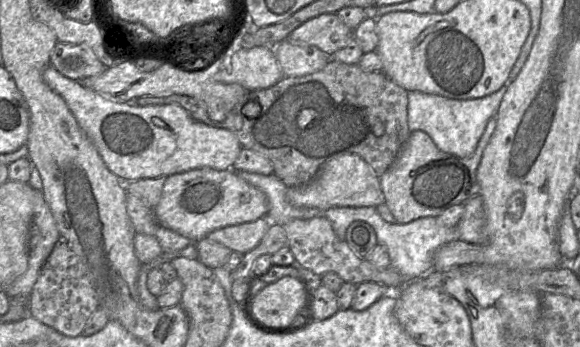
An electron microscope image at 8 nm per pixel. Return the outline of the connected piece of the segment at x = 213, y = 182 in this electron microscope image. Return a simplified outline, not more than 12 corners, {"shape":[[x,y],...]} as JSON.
{"shape":[[236,171],[168,176],[153,211],[198,242],[267,216],[263,191]]}

